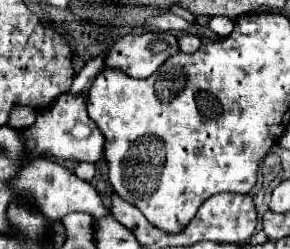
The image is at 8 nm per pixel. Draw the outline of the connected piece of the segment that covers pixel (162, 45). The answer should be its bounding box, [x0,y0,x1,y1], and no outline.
[104,34,178,78]

